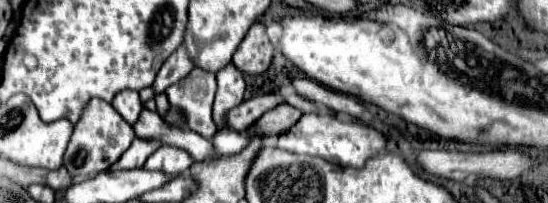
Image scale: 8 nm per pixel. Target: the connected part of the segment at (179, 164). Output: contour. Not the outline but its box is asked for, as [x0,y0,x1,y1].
[144,144,194,176]

